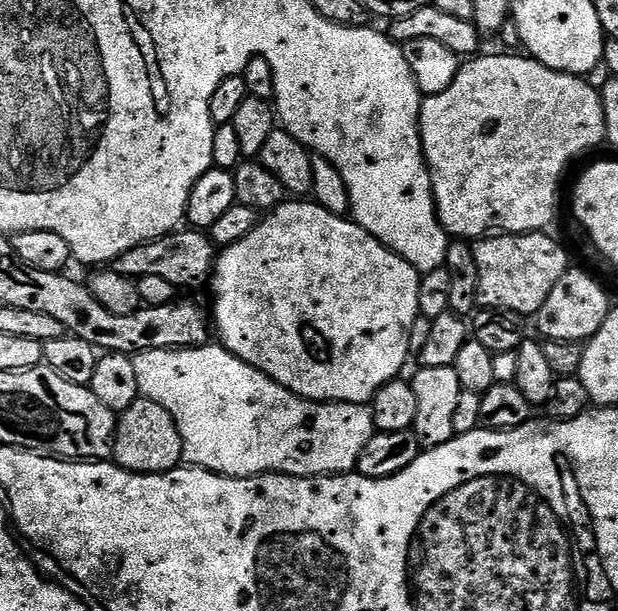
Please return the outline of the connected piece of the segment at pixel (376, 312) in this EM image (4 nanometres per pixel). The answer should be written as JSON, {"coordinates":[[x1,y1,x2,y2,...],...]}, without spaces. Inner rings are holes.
{"coordinates":[[287,199,282,205,269,210,259,220,258,225,240,243,225,246,217,254,214,271,208,278,210,293,214,296,214,313,212,309,212,325,219,337,221,348,235,353,245,363,260,370,284,388,292,390,296,395,307,397,309,401,328,401,343,405,366,405,373,402,376,391,388,382,395,380,398,373,406,365,406,357,411,356,410,332,412,323,420,316,418,312,418,296,422,278,414,266,408,264,399,253,393,253,386,245,381,245,371,233,364,231,352,219,337,217,324,207,320,207,310,199]]}

